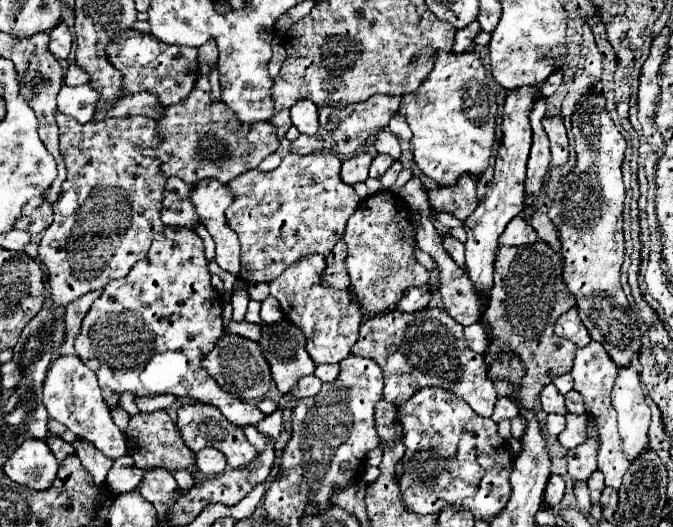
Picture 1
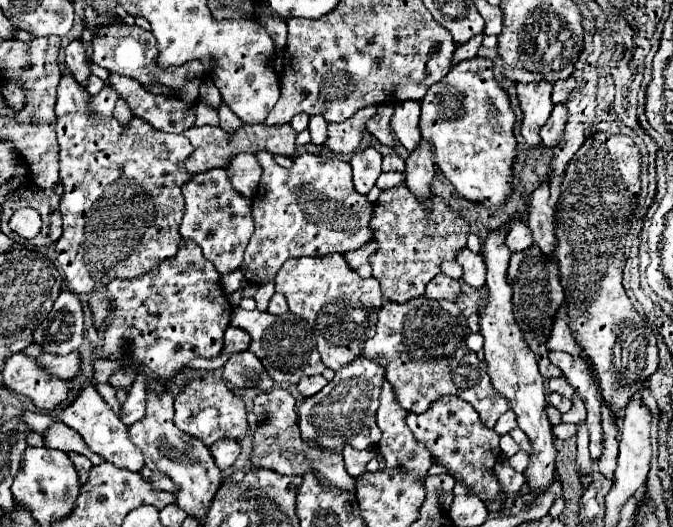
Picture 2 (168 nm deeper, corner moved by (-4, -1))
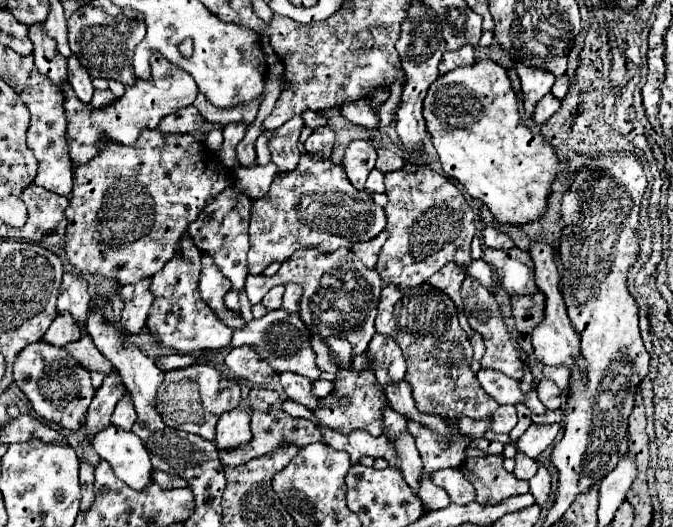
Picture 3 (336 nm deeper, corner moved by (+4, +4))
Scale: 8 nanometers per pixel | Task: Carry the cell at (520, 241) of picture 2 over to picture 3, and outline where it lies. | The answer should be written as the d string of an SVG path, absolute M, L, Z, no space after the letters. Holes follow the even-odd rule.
M488 224L488 226L484 228L482 240L484 240L484 244L486 244L488 248L498 248L498 250L510 250L510 248L514 248L514 242L510 240L510 236L504 234L502 230L498 230L498 228L492 226L492 224Z

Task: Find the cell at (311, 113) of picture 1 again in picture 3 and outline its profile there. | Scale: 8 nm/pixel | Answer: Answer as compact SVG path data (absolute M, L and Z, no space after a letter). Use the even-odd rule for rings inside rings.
M330 126L316 128L304 146L310 156L314 156L318 160L330 160L332 146L334 146L334 130Z

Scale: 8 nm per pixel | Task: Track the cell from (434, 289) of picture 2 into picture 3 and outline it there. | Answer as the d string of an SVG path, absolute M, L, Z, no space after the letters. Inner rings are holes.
M446 264L446 268L442 268L440 272L436 272L434 276L430 276L430 284L438 290L442 290L444 294L448 294L456 308L458 308L458 319L463 330L467 333L468 337L471 337L473 330L466 322L466 316L464 316L464 304L462 304L462 298L460 298L460 286L462 286L462 280L466 278L466 272L458 266L458 264Z

